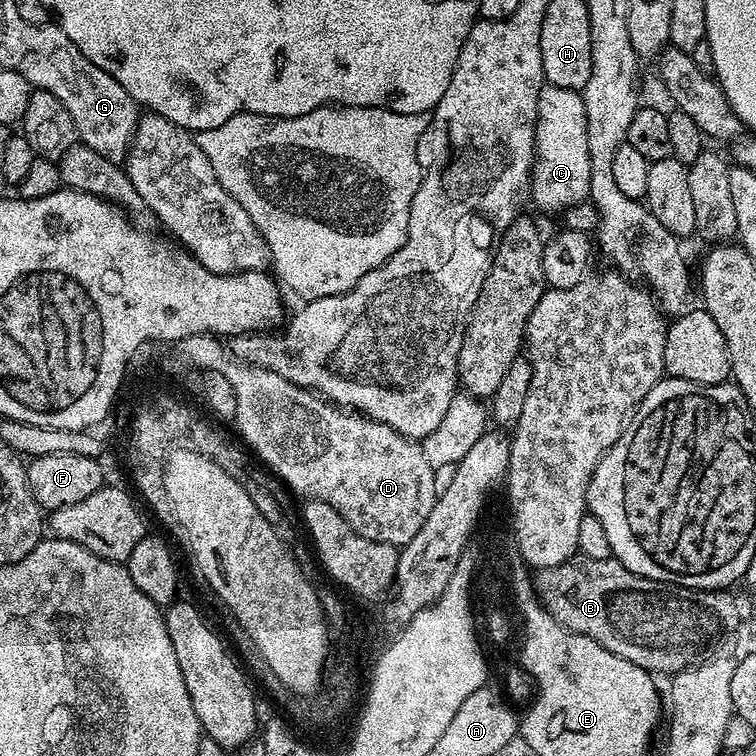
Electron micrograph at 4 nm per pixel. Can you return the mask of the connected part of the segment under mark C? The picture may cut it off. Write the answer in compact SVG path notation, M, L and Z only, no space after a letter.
M546 86L542 90L542 94L538 98L538 118L536 119L536 160L532 164L532 187L530 189L531 203L536 203L544 212L555 212L561 214L568 207L582 203L588 200L588 191L590 190L590 149L586 146L586 106L584 98L580 92L574 90L566 90L565 88L554 88Z

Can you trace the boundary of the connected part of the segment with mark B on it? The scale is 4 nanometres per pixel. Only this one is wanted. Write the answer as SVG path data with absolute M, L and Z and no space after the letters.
M577 554L572 559L562 562L558 566L550 566L549 568L539 569L534 576L535 589L542 597L542 603L547 608L548 613L556 619L563 628L568 628L572 632L577 632L583 636L594 638L594 642L598 642L602 646L606 646L606 650L610 650L614 654L618 654L618 658L626 658L626 662L634 662L634 666L642 666L647 672L659 674L659 672L668 672L667 674L675 674L691 668L693 664L705 659L723 641L729 630L735 629L741 623L742 617L736 609L736 604L727 595L724 590L701 590L699 588L677 588L673 587L669 590L667 587L661 586L654 580L647 580L644 576L634 574L630 570L626 570L626 566L622 566L622 562L615 558L590 558L583 554Z

